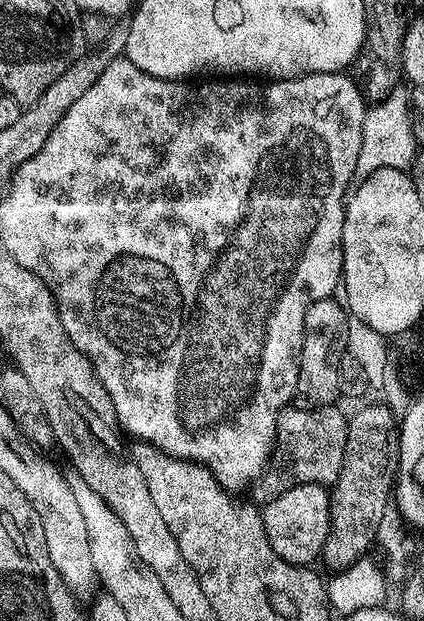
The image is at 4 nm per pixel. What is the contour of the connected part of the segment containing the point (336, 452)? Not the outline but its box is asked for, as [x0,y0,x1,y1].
[252,405,348,505]

